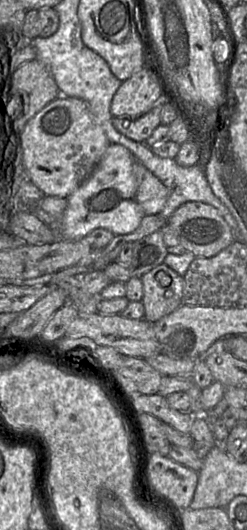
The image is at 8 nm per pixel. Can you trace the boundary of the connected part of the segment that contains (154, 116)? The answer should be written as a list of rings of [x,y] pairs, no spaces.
[[[161,104],[154,106],[151,110],[138,118],[120,118],[112,116],[114,128],[136,142],[145,142],[155,128],[160,125]]]

